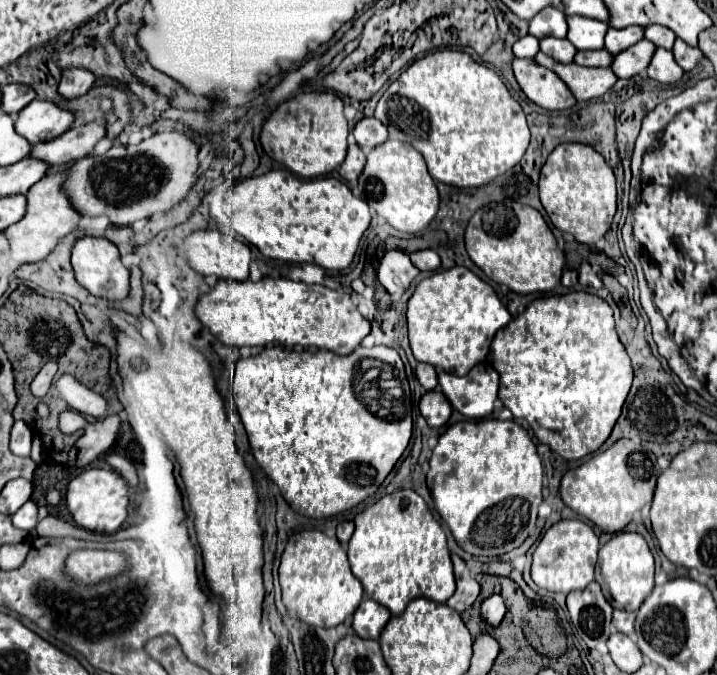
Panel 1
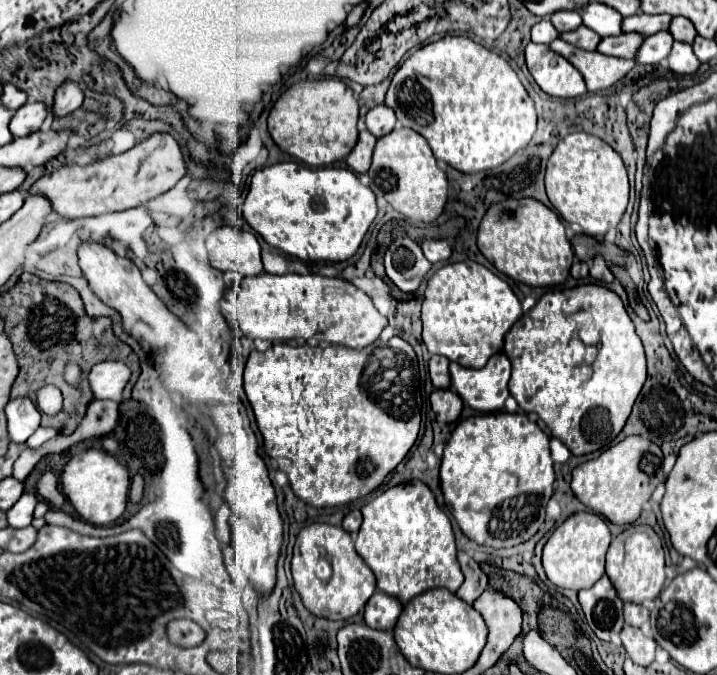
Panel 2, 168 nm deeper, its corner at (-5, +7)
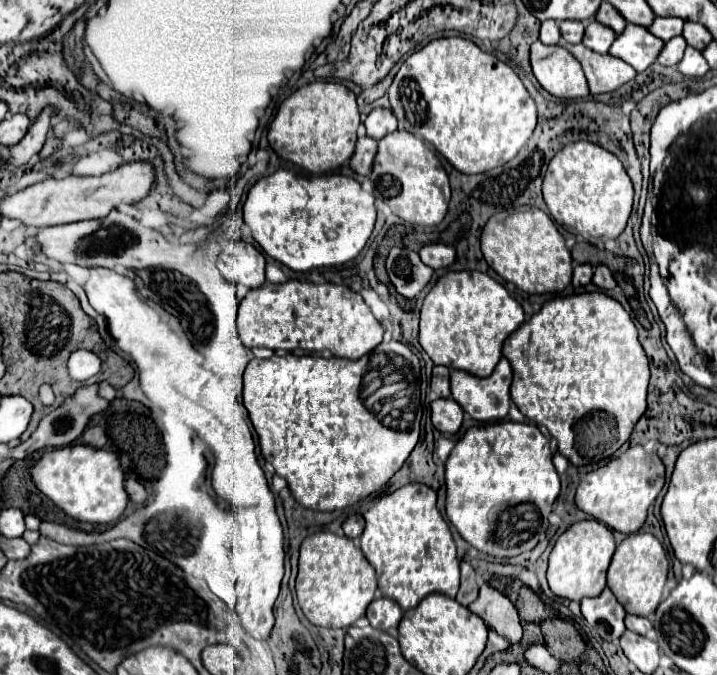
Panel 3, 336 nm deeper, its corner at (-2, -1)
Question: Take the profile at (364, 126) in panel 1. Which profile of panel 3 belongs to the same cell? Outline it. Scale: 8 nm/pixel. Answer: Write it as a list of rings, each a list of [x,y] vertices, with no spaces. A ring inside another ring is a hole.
[[[375,108],[365,118],[363,124],[367,128],[367,136],[373,138],[373,140],[381,140],[383,136],[387,136],[387,134],[391,134],[391,132],[397,130],[397,118],[387,108]]]

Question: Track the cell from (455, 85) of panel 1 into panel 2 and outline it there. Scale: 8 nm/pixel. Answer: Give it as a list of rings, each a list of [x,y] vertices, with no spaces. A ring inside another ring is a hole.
[[[444,36],[418,48],[410,58],[406,58],[392,78],[386,104],[396,112],[402,126],[416,130],[428,140],[438,160],[444,160],[466,174],[504,164],[520,148],[524,148],[536,132],[534,102],[522,86],[518,74],[500,54],[466,36]]]

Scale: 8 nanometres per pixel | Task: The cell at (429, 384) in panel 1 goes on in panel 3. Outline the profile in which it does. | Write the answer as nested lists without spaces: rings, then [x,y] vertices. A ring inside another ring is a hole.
[[[435,366],[435,368],[433,368],[431,390],[433,390],[439,398],[449,398],[449,396],[451,396],[451,390],[449,390],[449,368],[445,368],[445,366]]]

